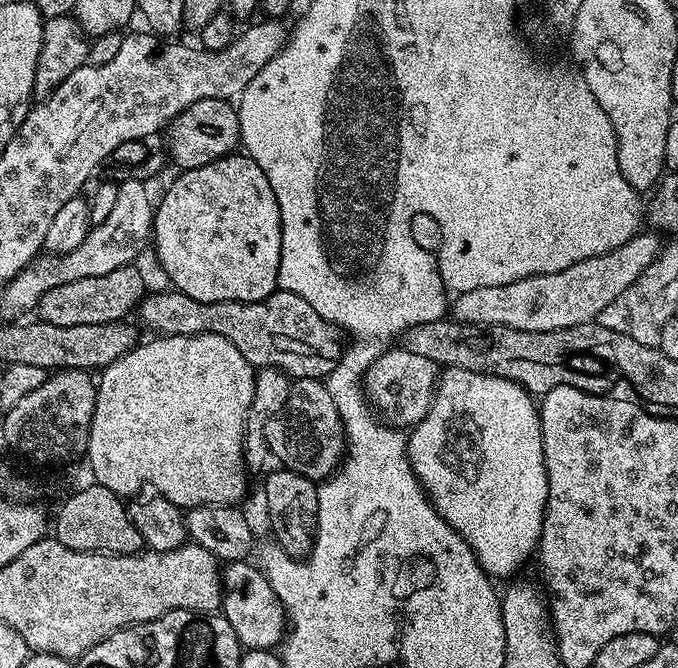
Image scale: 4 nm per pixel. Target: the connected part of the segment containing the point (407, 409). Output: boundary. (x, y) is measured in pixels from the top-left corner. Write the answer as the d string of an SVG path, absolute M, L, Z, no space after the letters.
M392 346L366 370L362 387L375 415L385 425L411 430L418 422L422 422L422 418L426 418L441 371L441 365L430 362L430 358L410 354L402 346Z

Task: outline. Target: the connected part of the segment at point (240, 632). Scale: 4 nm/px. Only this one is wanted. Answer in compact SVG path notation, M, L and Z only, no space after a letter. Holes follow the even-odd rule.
M233 560L223 569L224 598L222 615L234 630L245 649L275 649L286 635L286 610L274 594L263 571L248 560ZM276 644L276 645L275 645Z

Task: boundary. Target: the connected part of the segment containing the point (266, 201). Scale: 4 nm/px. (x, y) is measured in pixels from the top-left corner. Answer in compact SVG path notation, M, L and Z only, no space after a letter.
M229 154L210 162L206 166L197 168L185 168L179 173L180 177L169 186L164 192L164 197L158 200L152 213L152 240L154 248L156 244L156 256L160 259L160 264L164 267L164 272L168 275L168 280L175 291L186 294L198 302L230 302L237 300L243 304L253 304L259 300L266 299L273 292L277 291L278 266L280 265L280 255L282 254L282 222L280 221L280 211L278 210L278 198L274 190L270 190L270 181L266 174L262 174L262 166L254 162L247 154Z

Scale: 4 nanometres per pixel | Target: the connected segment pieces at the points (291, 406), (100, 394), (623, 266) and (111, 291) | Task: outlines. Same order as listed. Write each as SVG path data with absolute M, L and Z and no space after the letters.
M292 380L286 406L266 426L264 431L269 453L291 472L323 482L337 471L346 452L344 419L330 398L327 383L320 380Z
M203 332L197 336L162 336L148 338L143 342L137 343L130 351L118 358L117 361L106 365L99 373L96 386L96 409L92 415L92 425L88 435L88 450L86 461L92 467L91 479L97 484L106 486L111 492L115 492L121 498L132 498L137 494L143 493L144 487L149 484L153 493L167 498L174 502L182 510L196 508L199 504L231 504L235 505L236 500L244 496L244 491L248 488L249 471L244 462L244 433L246 431L246 421L248 419L248 407L254 394L254 382L256 374L250 362L242 358L238 346L226 338L222 338L213 332Z
M644 230L625 240L622 246L601 256L574 262L558 274L538 274L510 282L506 286L482 286L482 290L466 290L451 301L450 312L461 324L502 326L514 330L563 330L579 323L595 321L650 266L660 257L661 237L655 231Z
M127 264L118 270L110 270L110 274L102 274L98 278L78 278L69 284L54 286L54 290L44 292L38 305L39 319L54 326L74 326L75 323L114 323L123 321L127 312L135 313L141 300L146 295L144 276L136 266Z

